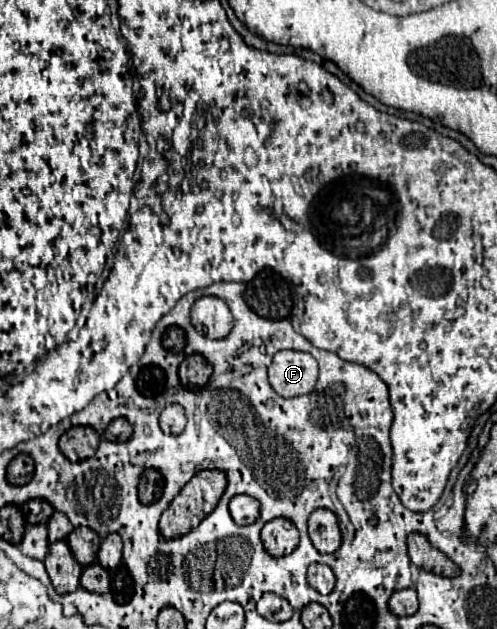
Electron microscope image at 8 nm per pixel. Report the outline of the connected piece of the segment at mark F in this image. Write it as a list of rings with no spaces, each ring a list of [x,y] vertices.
[[[278,351],[268,367],[268,379],[280,397],[306,395],[316,385],[318,361],[304,351]]]

